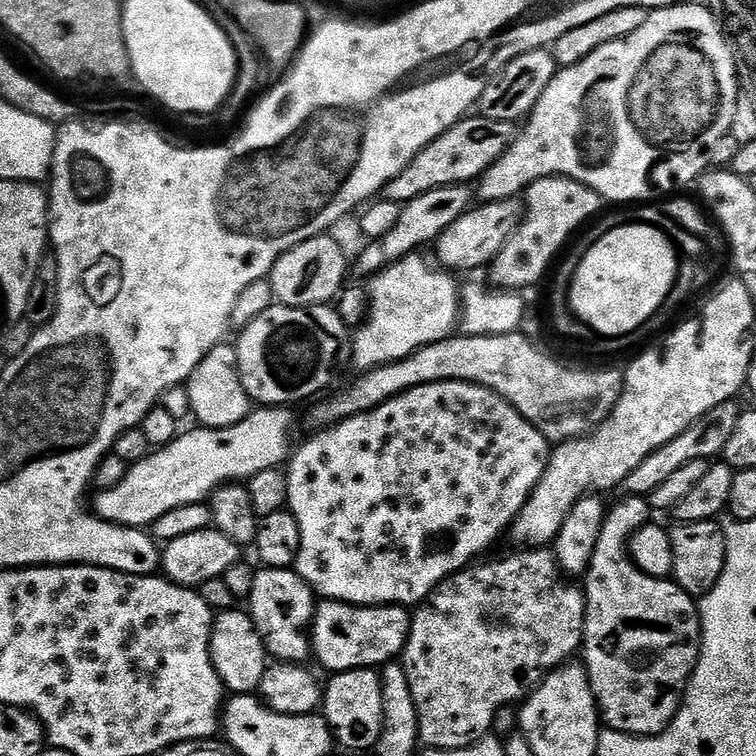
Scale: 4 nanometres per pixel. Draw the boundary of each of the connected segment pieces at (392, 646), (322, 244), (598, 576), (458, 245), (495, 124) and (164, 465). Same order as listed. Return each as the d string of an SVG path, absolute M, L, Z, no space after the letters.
M321 599L312 619L312 656L332 674L355 668L379 669L393 663L403 653L410 638L412 618L413 613L398 604L359 605Z
M325 234L310 238L282 254L272 268L270 279L279 303L291 308L309 308L335 301L345 287L344 275L347 272L350 272L350 264L344 261L339 242L332 234Z
M625 495L623 498L620 498L620 501L613 508L611 505L607 509L604 525L598 534L598 546L594 546L592 561L588 567L586 579L583 581L585 584L582 584L584 601L586 602L582 663L588 670L588 681L596 699L596 707L602 717L603 723L611 731L626 732L629 736L639 736L641 738L659 736L671 724L674 717L678 714L680 702L684 699L684 689L687 688L688 679L692 676L692 672L695 670L696 663L700 657L700 610L697 601L690 594L686 594L686 590L682 590L676 585L675 580L646 574L632 561L632 553L630 551L631 538L642 525L649 523L651 516L648 515L653 515L653 512L654 509L651 503L643 495Z
M516 198L493 200L479 206L469 208L462 218L458 218L458 222L454 222L454 226L450 226L436 240L435 259L441 268L456 274L472 274L475 268L487 269L492 259L502 250L502 246L506 246L506 242L516 233L516 227L526 215L521 201Z
M479 114L455 121L450 130L434 138L434 142L423 145L420 151L407 161L406 170L402 170L398 178L389 179L384 185L383 199L403 206L418 198L418 194L426 194L442 186L479 181L484 171L494 166L494 162L498 162L498 158L502 158L504 151L516 141L517 131L517 125L513 121L495 120Z
M260 406L234 426L192 426L189 432L181 431L165 448L157 448L137 464L131 465L126 478L122 478L122 482L118 482L114 490L97 491L95 515L111 524L121 524L124 528L144 530L158 518L162 518L162 514L178 510L178 506L205 503L224 484L247 482L254 474L262 474L262 470L280 468L290 456L288 443L292 440L292 412L293 409L288 406Z

